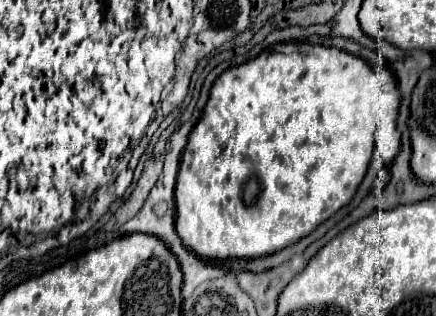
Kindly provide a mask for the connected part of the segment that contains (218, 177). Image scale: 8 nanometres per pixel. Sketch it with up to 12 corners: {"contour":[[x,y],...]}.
{"contour":[[278,43],[224,71],[176,233],[254,259],[348,205],[388,69]]}

